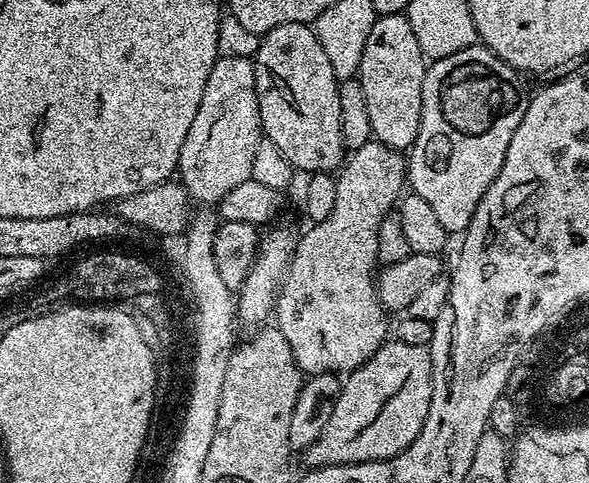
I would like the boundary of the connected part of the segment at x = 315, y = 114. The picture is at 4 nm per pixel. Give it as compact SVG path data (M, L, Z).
M289 22L272 28L268 33L261 35L258 52L254 55L254 79L256 80L256 96L258 97L258 119L262 121L262 134L270 141L291 164L295 171L305 172L334 172L343 165L344 147L340 132L340 96L338 87L340 80L332 72L332 64L328 64L328 56L324 56L324 48L320 48L320 40L314 35L313 29L305 22Z

